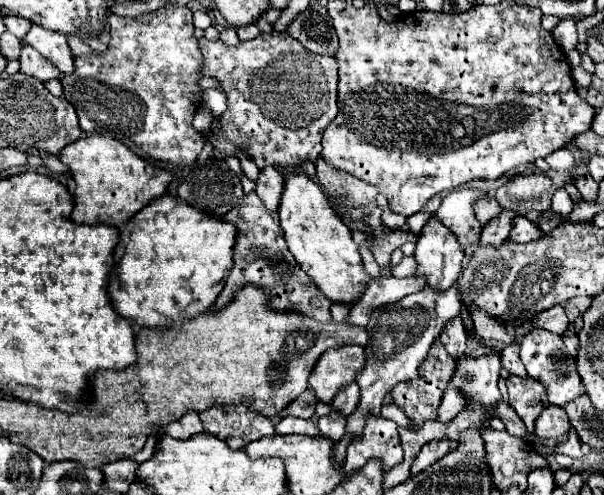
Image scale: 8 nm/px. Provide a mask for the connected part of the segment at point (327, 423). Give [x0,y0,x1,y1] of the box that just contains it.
[318,412,346,440]

